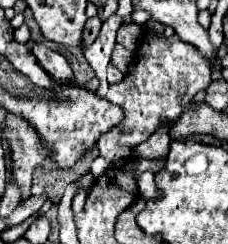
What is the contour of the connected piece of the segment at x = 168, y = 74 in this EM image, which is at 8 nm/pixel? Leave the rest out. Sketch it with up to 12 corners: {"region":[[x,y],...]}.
{"region":[[147,30],[135,72],[109,86],[123,124],[97,142],[127,160],[211,84],[209,60]]}

